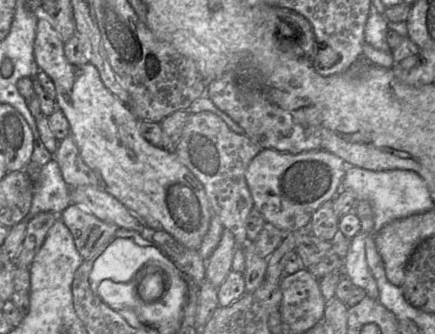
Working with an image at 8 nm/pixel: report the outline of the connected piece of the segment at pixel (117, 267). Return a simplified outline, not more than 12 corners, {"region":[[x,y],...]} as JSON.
{"region":[[116,238],[95,260],[93,292],[103,280],[125,283],[143,268],[172,261],[156,247]]}

